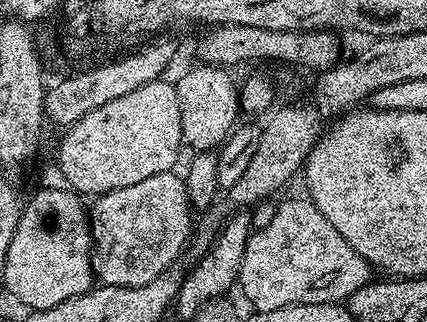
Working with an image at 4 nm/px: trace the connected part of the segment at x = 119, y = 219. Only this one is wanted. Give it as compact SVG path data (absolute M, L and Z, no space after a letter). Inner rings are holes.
M173 171L162 175L150 175L142 183L130 187L118 187L109 193L101 193L90 205L90 260L95 280L100 285L114 287L142 287L150 279L168 272L182 257L190 241L190 232L194 227L194 210L188 202L183 176Z

